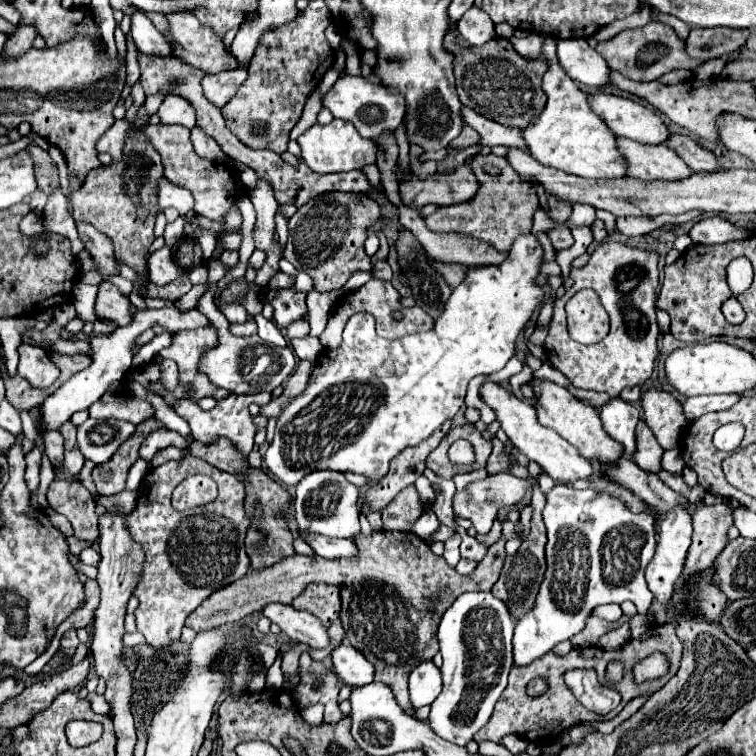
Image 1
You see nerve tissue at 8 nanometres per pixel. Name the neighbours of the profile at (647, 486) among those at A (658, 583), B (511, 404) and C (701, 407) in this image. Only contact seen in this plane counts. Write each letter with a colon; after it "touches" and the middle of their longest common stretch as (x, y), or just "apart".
A: touches (676, 506)
B: touches (625, 488)
C: apart

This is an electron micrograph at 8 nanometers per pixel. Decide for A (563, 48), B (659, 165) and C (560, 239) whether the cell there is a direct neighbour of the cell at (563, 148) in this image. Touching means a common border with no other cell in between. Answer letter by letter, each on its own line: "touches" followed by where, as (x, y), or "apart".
A: touches (562, 67)
B: touches (621, 156)
C: apart

